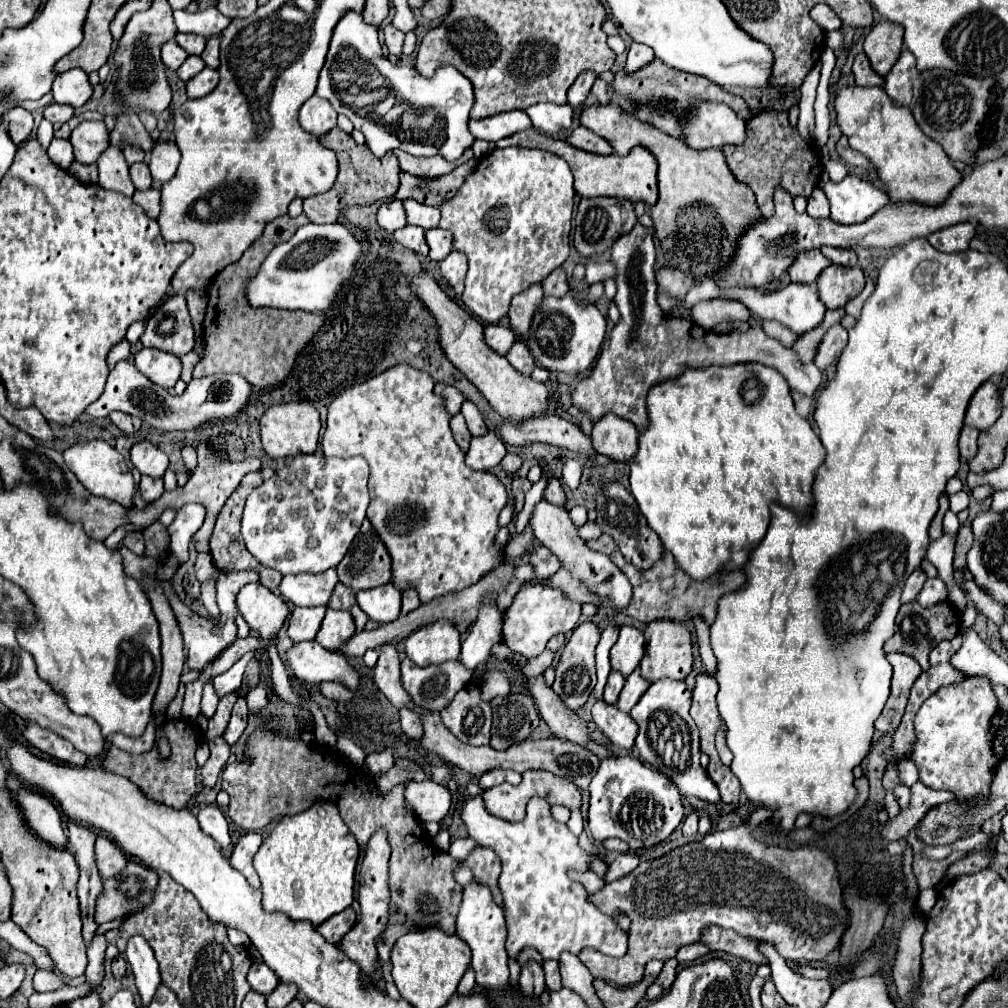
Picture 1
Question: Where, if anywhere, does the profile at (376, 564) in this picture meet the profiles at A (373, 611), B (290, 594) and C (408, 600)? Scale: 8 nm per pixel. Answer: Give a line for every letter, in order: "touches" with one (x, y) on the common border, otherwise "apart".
A: touches (373, 587)
B: touches (337, 575)
C: apart

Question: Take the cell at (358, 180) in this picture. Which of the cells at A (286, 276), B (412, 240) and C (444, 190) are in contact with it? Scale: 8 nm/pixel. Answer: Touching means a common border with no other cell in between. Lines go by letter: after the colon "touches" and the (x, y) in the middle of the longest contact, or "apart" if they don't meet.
A: touches (322, 223)
B: apart
C: touches (399, 185)

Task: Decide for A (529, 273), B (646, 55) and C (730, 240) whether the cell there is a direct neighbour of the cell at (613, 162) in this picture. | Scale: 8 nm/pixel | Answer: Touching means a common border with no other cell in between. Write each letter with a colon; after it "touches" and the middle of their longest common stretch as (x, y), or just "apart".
A: touches (552, 154)
B: apart
C: touches (655, 159)

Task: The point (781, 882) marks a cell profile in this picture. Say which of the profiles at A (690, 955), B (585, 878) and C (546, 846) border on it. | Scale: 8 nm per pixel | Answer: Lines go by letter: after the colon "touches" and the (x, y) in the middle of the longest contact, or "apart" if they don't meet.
A: touches (686, 945)
B: touches (597, 891)
C: touches (608, 954)

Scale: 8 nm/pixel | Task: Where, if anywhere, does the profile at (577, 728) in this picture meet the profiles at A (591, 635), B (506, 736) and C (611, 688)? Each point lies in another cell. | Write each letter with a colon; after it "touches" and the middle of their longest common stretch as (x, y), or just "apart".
A: touches (561, 700)
B: touches (536, 707)
C: apart

